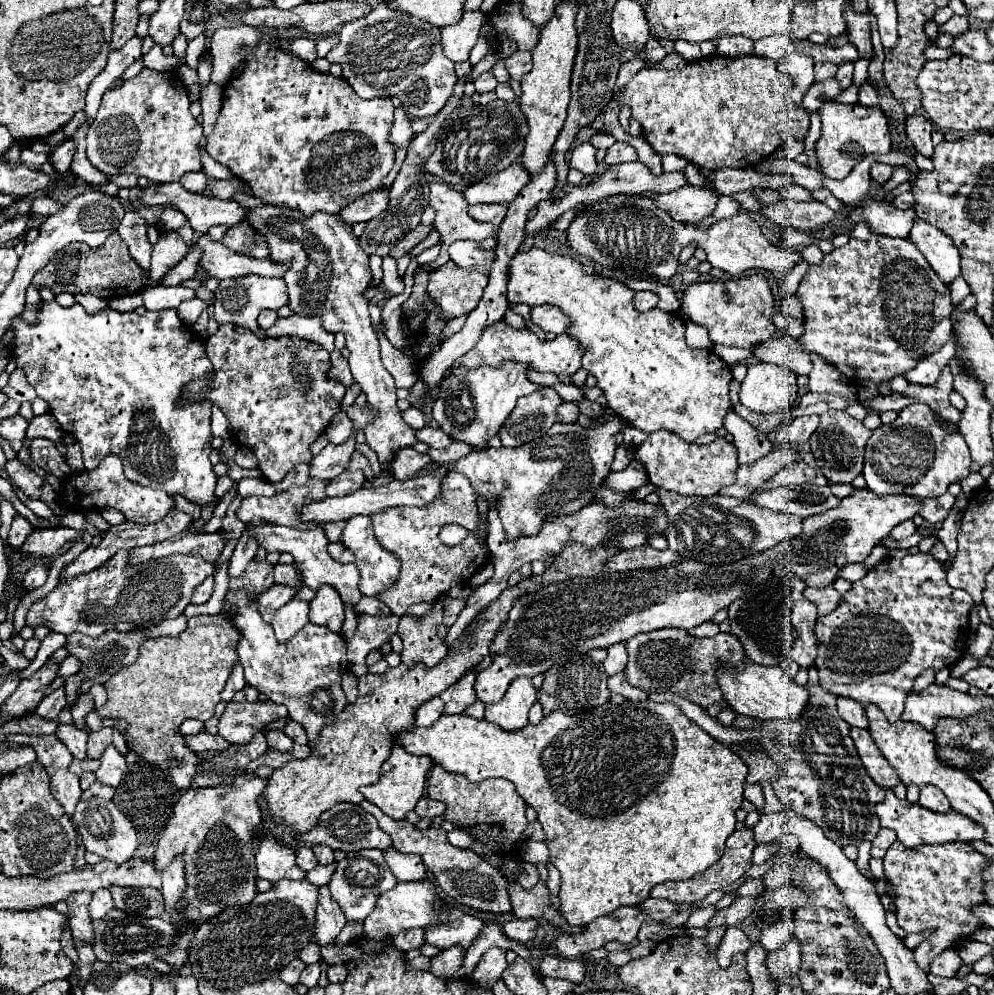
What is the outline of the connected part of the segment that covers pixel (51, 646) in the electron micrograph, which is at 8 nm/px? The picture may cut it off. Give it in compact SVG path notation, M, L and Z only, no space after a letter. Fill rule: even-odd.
M49 632L47 636L45 636L45 640L41 642L41 648L39 648L39 652L37 652L37 656L35 656L35 660L31 662L31 666L27 668L27 670L23 670L23 672L19 672L19 676L21 678L27 678L27 676L31 676L33 672L37 672L47 660L49 660L49 656L57 650L57 648L63 648L63 644L65 644L67 640L65 640L65 634L59 634L59 632Z

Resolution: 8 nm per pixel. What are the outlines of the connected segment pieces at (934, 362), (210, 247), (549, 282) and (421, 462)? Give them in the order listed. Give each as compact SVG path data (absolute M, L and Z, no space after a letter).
M951 338L939 352L935 352L929 358L923 358L923 362L919 362L919 366L915 366L913 370L909 370L905 374L905 380L911 384L921 384L921 386L929 386L939 378L939 372L943 366L949 364L949 360L955 356L955 338Z
M209 234L199 236L197 244L205 250L199 266L219 280L225 278L243 278L247 274L267 276L267 278L283 278L289 270L285 264L279 264L271 258L251 258L245 254L235 254L233 250L227 250L223 242L213 242Z
M535 246L527 252L519 250L511 266L507 266L507 274L509 304L553 304L571 318L571 328L567 334L577 338L579 344L587 348L583 356L583 368L595 374L597 384L607 398L607 404L613 410L617 410L623 418L627 418L631 426L647 434L655 430L669 430L687 442L693 442L697 436L705 432L717 432L719 428L723 428L723 418L727 414L727 408L731 408L731 370L713 350L687 346L685 322L683 318L679 318L679 314L669 314L659 308L637 312L633 306L635 292L629 290L623 282L589 276L583 272L583 266L577 260L561 254L551 254Z
M409 448L409 450L401 450L399 454L395 454L395 458L391 458L391 472L393 476L397 476L397 480L407 480L431 462L433 460L427 454L419 454L413 448Z

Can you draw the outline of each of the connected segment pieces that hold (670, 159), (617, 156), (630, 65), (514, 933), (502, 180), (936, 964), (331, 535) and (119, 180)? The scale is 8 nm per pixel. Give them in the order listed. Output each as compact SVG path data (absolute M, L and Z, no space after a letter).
M666 154L662 156L662 165L664 172L684 170L687 164L687 160L675 154Z
M613 144L607 150L607 156L605 156L605 164L607 166L623 164L623 162L635 162L635 160L637 160L637 152L629 144Z
M639 52L631 62L627 62L627 64L621 64L621 70L619 70L619 76L617 76L617 82L615 82L615 90L613 90L613 94L617 94L617 92L621 92L621 90L625 90L625 84L645 66L645 62L639 58L643 52Z
M529 918L529 920L511 920L503 926L503 932L507 934L507 938L511 940L517 940L517 942L523 942L527 944L529 940L535 938L537 934L537 926L539 922L535 918Z
M511 164L507 170L489 174L481 182L469 186L463 196L469 204L481 204L481 202L497 202L497 204L509 204L517 198L521 188L531 180L527 170L521 164Z
M947 948L931 962L929 974L935 974L935 976L941 976L941 978L953 978L957 974L959 966L961 966L961 958L959 958L957 950Z
M329 522L329 524L321 524L321 526L325 526L325 532L327 532L329 542L339 542L341 532L345 528L345 522Z
M118 174L108 176L110 182L115 183L119 188L132 188L137 186L138 176L136 174Z

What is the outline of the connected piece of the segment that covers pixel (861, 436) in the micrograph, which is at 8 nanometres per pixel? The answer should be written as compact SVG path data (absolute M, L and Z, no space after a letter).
M829 410L821 414L821 422L817 428L817 436L809 438L811 452L815 456L817 466L823 470L829 484L851 484L855 476L863 470L863 450L869 440L871 430L863 426L863 422L855 420L843 410Z

